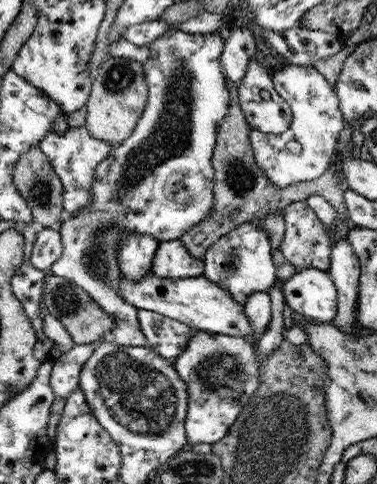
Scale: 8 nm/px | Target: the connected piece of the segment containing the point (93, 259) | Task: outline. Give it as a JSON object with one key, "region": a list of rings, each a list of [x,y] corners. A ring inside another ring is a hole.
{"region":[[[175,29],[168,30],[162,38],[156,40],[156,42],[150,44],[150,46],[132,46],[129,45],[124,39],[115,45],[110,45],[109,55],[112,57],[123,57],[126,59],[131,59],[142,64],[145,73],[145,80],[147,83],[148,90],[148,99],[145,110],[140,116],[140,119],[137,121],[133,133],[130,134],[128,139],[125,139],[118,147],[113,148],[112,151],[108,154],[106,159],[97,165],[96,177],[94,177],[94,183],[92,185],[92,200],[89,201],[89,204],[85,205],[85,208],[81,209],[81,212],[78,212],[77,215],[68,215],[59,226],[57,227],[62,236],[63,243],[63,252],[62,255],[52,264],[52,267],[48,270],[47,274],[51,274],[58,277],[65,277],[68,281],[72,281],[78,286],[81,286],[86,293],[89,294],[91,298],[106,312],[110,315],[113,315],[114,318],[114,327],[106,334],[102,335],[101,341],[110,340],[114,345],[125,345],[126,347],[142,347],[147,345],[146,336],[142,333],[139,319],[137,318],[137,311],[139,310],[134,305],[130,305],[122,296],[119,296],[119,281],[121,278],[120,264],[118,263],[117,251],[121,239],[125,233],[129,231],[138,231],[139,233],[145,233],[146,235],[151,235],[154,239],[161,241],[172,241],[180,240],[182,235],[186,233],[191,227],[194,227],[200,221],[204,221],[212,212],[214,207],[214,168],[212,167],[211,155],[216,145],[216,136],[217,136],[217,125],[218,122],[228,113],[230,96],[227,88],[227,83],[225,80],[224,71],[221,67],[221,53],[224,48],[225,36],[221,36],[218,33],[202,35],[202,33],[183,33]],[[186,173],[202,173],[204,176],[204,189],[200,193],[192,193],[186,197],[185,204],[182,204],[182,199],[174,199],[174,189],[176,189],[177,181],[180,183],[190,183],[186,179]]]}

